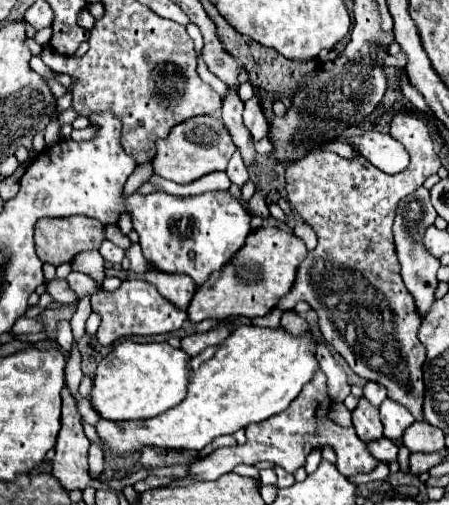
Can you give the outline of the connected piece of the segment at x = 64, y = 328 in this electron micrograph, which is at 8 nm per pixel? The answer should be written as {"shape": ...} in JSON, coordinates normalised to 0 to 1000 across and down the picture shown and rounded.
{"shape":[[[149,634],[131,638],[131,646],[127,646],[127,681],[145,697],[163,693],[163,661],[158,661],[158,646]]]}

